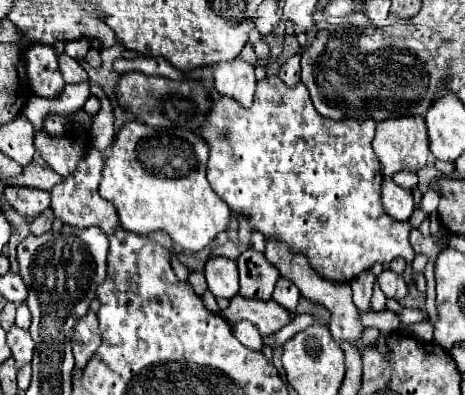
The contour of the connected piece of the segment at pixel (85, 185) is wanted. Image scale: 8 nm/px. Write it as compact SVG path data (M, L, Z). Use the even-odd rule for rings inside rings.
M90 148L88 156L84 156L84 160L78 162L78 168L50 190L50 196L52 196L50 208L54 216L68 226L74 226L74 228L98 226L104 234L110 236L112 228L118 224L118 216L114 216L114 208L110 208L110 204L106 204L106 200L98 194L102 168L104 168L104 156L96 148Z

